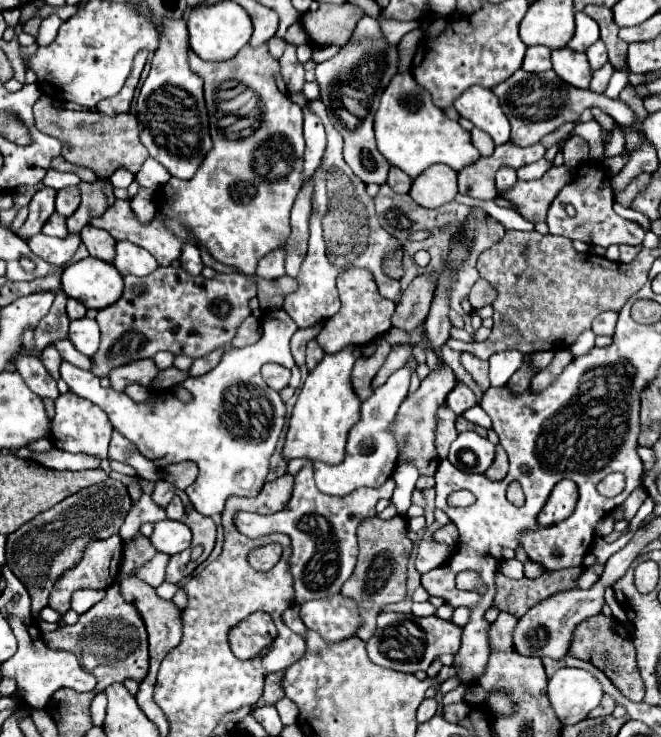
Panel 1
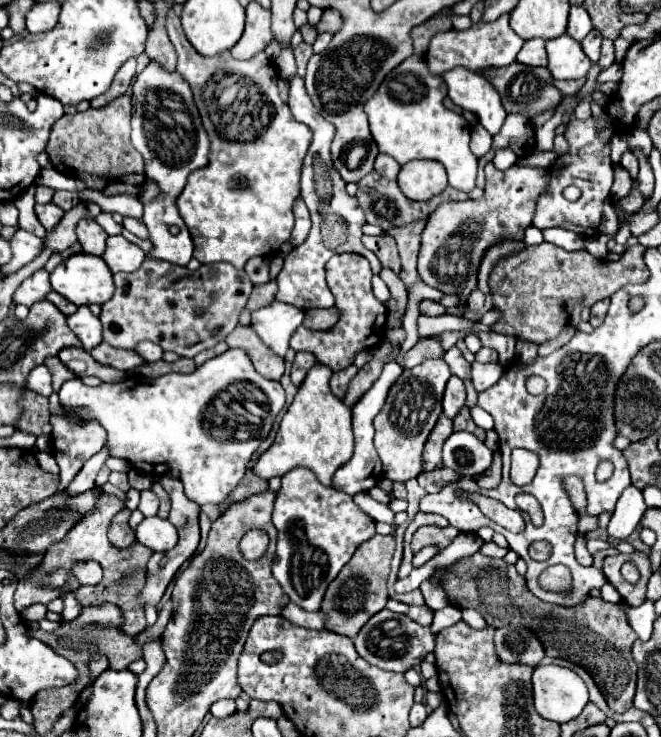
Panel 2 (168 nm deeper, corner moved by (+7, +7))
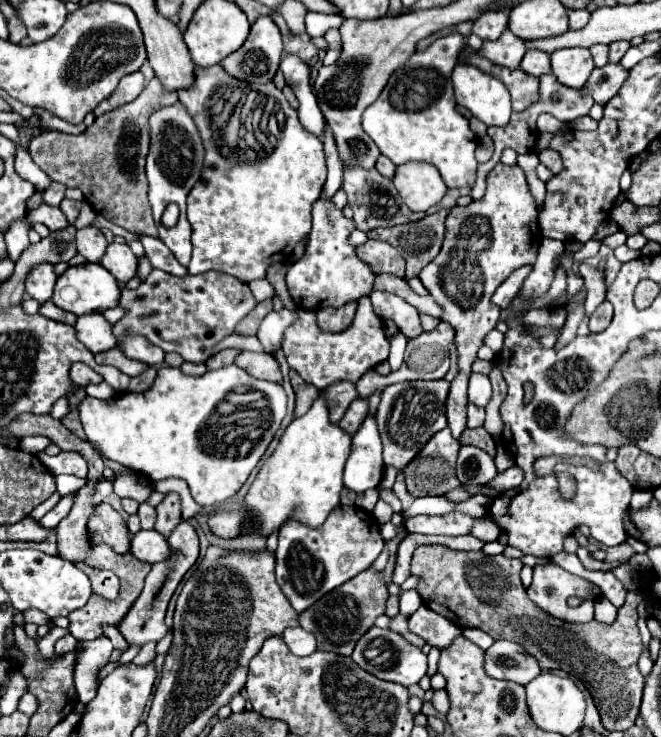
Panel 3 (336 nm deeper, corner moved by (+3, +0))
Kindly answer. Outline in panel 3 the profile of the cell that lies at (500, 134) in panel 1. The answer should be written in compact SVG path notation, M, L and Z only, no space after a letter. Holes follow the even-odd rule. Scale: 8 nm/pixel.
M458 64L452 72L454 98L486 126L506 126L512 114L506 86L470 64Z

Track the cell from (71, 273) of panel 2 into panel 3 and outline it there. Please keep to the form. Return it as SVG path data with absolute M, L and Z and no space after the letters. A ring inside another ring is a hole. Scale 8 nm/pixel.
M90 262L80 266L70 266L62 276L58 276L52 296L52 302L58 308L64 308L66 312L72 312L76 316L104 312L108 308L118 306L118 300L120 300L120 284L100 264L90 264Z

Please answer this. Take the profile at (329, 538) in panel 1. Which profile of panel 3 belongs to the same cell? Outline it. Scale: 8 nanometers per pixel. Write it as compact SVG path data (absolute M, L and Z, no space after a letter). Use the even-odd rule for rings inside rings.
M354 506L334 508L326 522L316 530L302 526L296 520L288 520L278 536L276 582L294 610L302 612L330 590L368 570L382 550L384 540L380 538L380 524L370 512L356 510Z

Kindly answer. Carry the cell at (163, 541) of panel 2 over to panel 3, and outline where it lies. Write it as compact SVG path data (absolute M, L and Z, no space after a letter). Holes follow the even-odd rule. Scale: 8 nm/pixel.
M140 530L130 540L130 552L142 562L156 564L168 558L168 542L156 530Z

